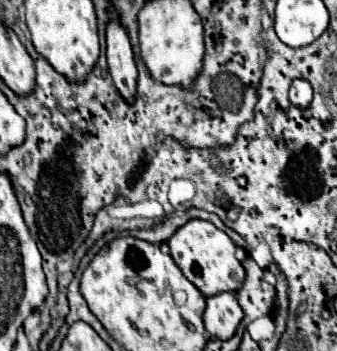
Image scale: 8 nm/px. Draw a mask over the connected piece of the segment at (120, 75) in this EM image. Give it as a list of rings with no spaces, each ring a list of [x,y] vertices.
[[[115,17],[107,23],[107,63],[117,91],[125,101],[133,101],[137,85],[137,67],[127,29],[121,19]]]

